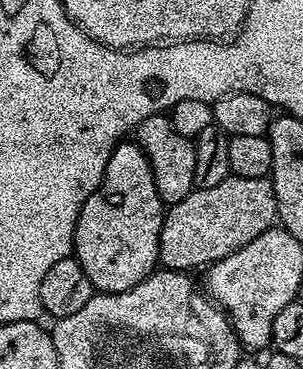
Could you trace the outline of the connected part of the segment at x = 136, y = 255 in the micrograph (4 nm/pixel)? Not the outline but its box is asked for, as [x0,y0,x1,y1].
[73,140,164,293]

